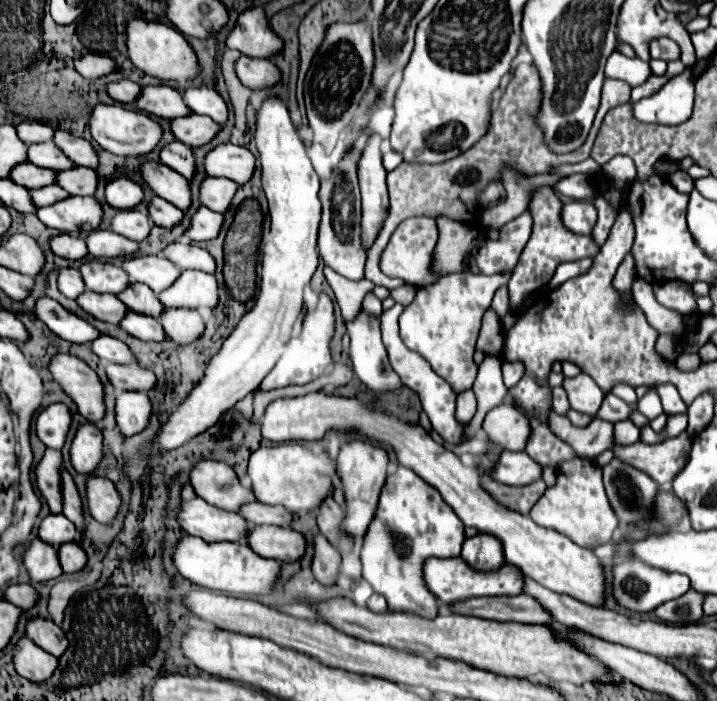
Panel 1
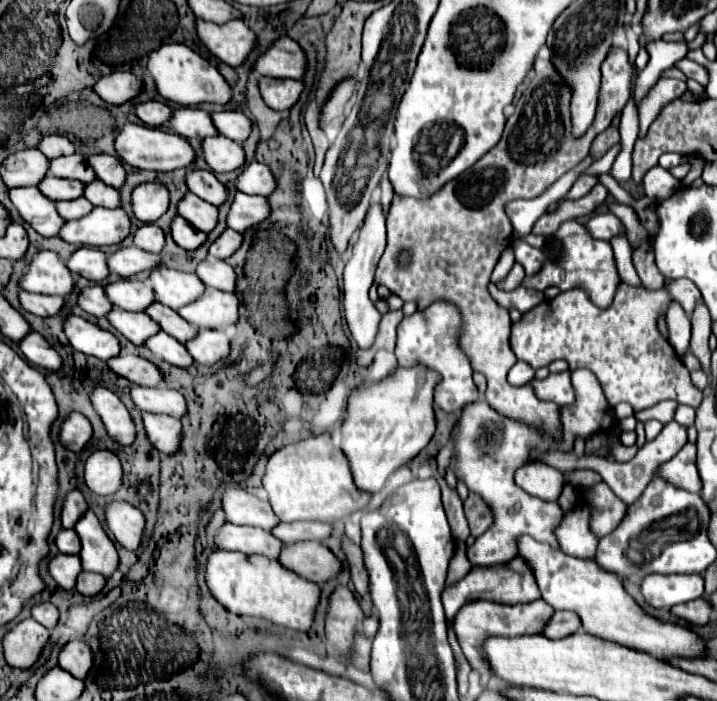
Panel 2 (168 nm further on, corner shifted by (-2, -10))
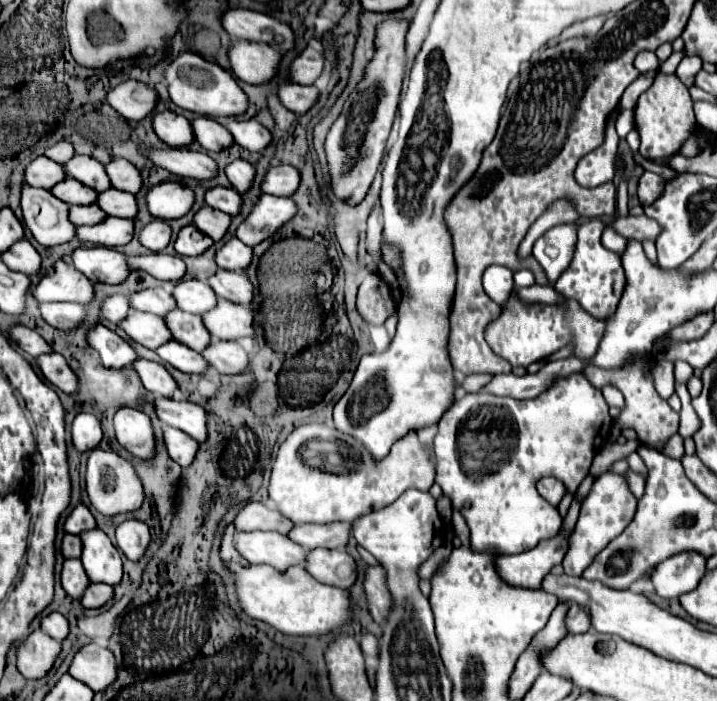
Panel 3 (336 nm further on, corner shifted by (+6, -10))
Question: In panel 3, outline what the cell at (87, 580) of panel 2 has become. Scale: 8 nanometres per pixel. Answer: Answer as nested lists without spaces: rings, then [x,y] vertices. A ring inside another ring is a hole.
[[[89,583],[89,587],[85,589],[85,593],[81,595],[81,605],[87,609],[99,609],[103,607],[113,595],[113,587],[105,585],[105,583]]]

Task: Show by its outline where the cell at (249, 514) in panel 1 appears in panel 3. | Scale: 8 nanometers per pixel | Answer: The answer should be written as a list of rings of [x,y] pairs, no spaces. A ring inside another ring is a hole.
[[[327,523],[327,525],[295,525],[287,537],[301,545],[305,551],[325,547],[325,549],[343,549],[351,535],[347,523]]]

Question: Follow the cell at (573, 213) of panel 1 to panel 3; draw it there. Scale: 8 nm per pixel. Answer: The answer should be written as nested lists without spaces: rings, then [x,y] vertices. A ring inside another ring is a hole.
[[[639,215],[639,217],[617,217],[617,219],[607,219],[605,221],[607,227],[613,227],[619,235],[623,235],[625,239],[655,239],[655,235],[659,233],[659,227],[653,219]]]

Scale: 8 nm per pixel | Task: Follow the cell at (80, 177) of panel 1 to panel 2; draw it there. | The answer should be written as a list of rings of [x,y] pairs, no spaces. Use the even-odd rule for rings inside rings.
[[[101,181],[85,185],[85,199],[89,199],[95,207],[109,207],[109,209],[121,207],[121,193]]]

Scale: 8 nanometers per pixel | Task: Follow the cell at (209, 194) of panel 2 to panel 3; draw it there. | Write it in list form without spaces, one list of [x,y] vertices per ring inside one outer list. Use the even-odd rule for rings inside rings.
[[[213,187],[205,191],[205,203],[229,215],[237,215],[241,209],[241,197],[233,187]]]

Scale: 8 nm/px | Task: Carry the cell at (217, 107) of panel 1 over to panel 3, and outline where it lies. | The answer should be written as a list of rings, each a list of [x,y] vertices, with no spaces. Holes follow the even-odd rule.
[[[231,121],[225,125],[227,131],[233,135],[233,141],[249,151],[263,151],[271,143],[271,133],[257,121]]]

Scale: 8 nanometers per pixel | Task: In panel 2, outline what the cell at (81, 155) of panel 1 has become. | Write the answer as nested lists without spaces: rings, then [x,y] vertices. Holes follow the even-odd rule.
[[[87,155],[89,165],[95,169],[97,177],[111,187],[123,187],[125,179],[127,179],[127,171],[123,167],[123,163],[117,157],[111,155]]]

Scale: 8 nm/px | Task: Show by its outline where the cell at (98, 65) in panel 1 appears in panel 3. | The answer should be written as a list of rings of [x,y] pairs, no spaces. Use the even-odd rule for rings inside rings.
[[[127,79],[127,81],[119,83],[115,89],[109,91],[105,101],[117,113],[121,113],[125,119],[141,121],[155,107],[157,93],[155,93],[153,87],[149,87],[149,85],[141,83],[141,81]]]

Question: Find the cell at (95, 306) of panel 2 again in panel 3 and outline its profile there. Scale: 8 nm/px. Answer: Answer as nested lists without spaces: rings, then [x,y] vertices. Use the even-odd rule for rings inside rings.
[[[109,295],[101,301],[101,317],[107,319],[109,323],[119,323],[121,319],[125,319],[129,311],[129,303],[125,303],[123,295]]]

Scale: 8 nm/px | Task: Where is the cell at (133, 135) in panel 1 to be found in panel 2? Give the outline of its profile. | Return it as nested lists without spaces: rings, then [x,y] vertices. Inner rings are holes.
[[[127,123],[115,139],[115,149],[119,153],[119,157],[137,167],[137,169],[151,169],[151,171],[175,171],[175,169],[183,169],[195,163],[195,151],[189,145],[189,141],[173,131],[161,131],[161,129],[153,129],[147,125],[135,125],[135,123]]]

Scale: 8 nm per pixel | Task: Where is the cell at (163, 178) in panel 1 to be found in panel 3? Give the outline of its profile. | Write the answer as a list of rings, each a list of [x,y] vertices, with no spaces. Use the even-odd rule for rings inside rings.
[[[203,207],[193,217],[193,225],[205,235],[209,235],[213,241],[219,241],[225,235],[229,223],[231,223],[231,217],[213,207]]]

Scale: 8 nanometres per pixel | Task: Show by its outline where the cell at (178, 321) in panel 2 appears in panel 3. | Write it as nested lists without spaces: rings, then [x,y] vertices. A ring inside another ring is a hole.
[[[171,309],[163,317],[163,321],[165,321],[167,329],[171,331],[173,339],[191,347],[193,351],[203,351],[209,345],[209,331],[205,331],[201,317]]]

